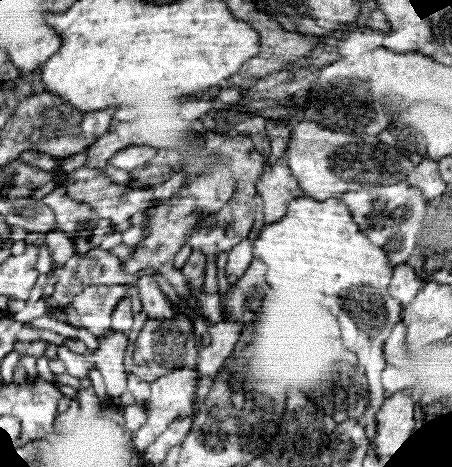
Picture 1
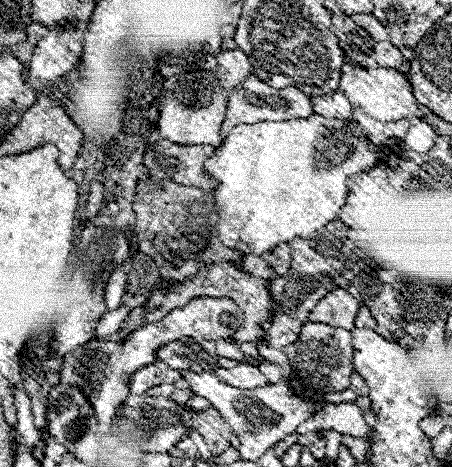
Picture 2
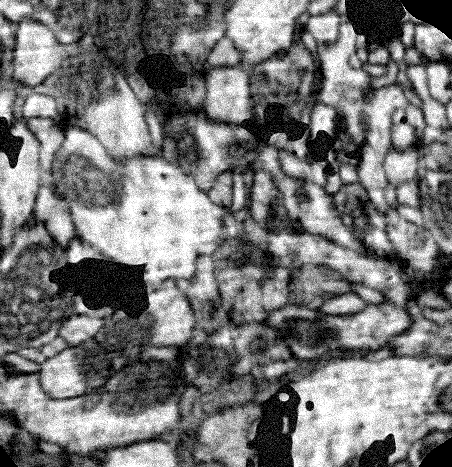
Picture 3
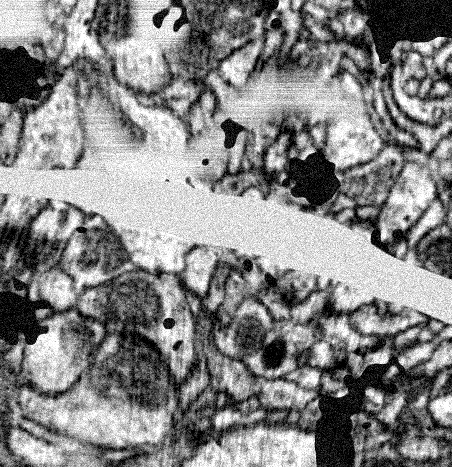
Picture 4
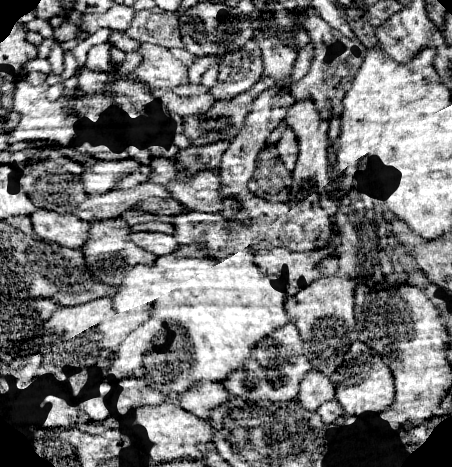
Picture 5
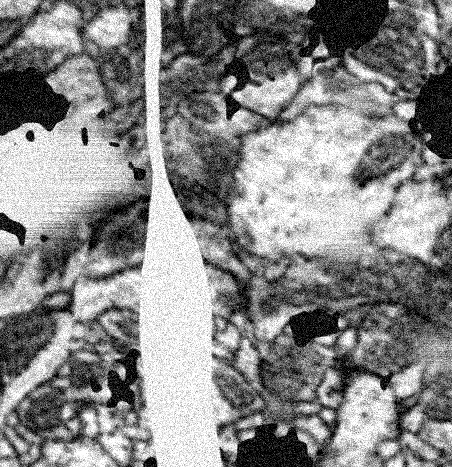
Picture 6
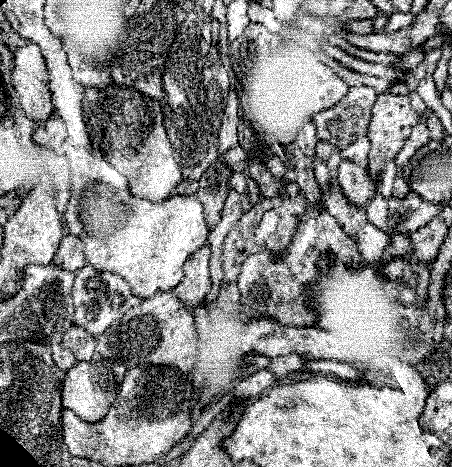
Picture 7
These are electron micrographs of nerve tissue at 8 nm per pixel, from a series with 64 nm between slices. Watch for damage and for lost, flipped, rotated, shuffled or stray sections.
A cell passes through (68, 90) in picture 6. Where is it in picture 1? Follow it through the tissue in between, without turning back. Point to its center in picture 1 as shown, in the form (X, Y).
(280, 50)

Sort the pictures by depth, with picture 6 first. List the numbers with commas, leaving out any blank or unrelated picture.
6, 2, 3, 5, 1, 7, 4

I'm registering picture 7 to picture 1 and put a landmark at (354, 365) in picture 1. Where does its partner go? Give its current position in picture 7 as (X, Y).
(105, 147)

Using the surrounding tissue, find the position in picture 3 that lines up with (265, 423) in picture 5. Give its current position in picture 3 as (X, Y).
(44, 298)

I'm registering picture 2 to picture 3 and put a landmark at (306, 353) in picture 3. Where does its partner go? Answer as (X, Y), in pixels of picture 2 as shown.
(90, 233)

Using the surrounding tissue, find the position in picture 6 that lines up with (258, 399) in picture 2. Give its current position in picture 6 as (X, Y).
(233, 376)

